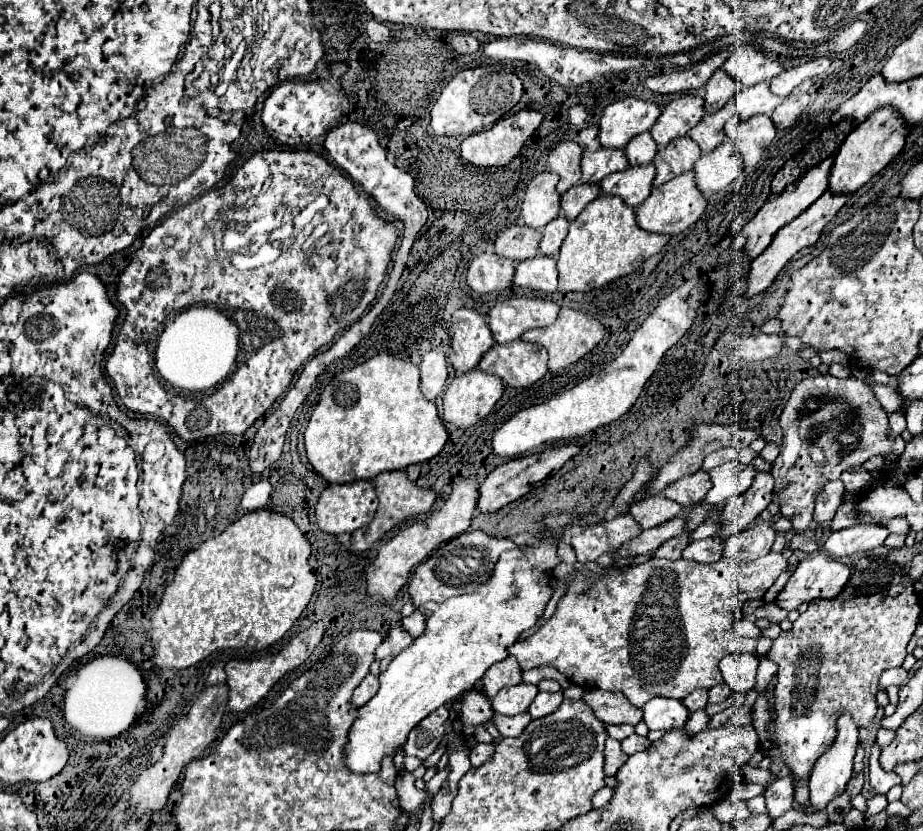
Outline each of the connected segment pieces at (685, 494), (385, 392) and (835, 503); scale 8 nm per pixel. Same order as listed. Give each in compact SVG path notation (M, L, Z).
M697 471L693 475L687 475L675 483L671 483L665 489L665 497L673 499L677 503L681 503L683 507L687 503L695 503L695 501L703 501L707 491L711 489L711 481L709 481L709 473L707 471Z
M385 353L337 375L325 387L305 429L307 459L329 483L375 479L383 471L423 463L435 457L447 439L435 405L421 393L419 367Z
M831 481L823 487L815 501L815 523L829 523L835 517L835 511L839 509L841 501L845 497L843 481Z

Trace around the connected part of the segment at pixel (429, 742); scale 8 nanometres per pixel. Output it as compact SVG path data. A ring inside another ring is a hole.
M447 707L435 709L431 715L427 715L409 735L407 743L403 745L405 755L415 755L419 759L427 759L437 745L441 743L445 735L445 723L449 719Z

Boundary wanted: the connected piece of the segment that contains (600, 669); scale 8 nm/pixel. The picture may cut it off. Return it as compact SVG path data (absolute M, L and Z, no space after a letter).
M767 553L765 557L757 559L757 561L751 561L751 563L739 563L737 559L729 559L729 557L723 557L715 563L695 563L695 561L687 561L687 559L677 559L677 561L671 561L671 559L649 559L647 563L641 563L641 565L633 565L633 567L627 567L627 569L615 569L615 567L603 567L599 563L585 563L583 565L591 575L587 577L585 573L581 571L575 571L571 575L571 579L565 583L565 593L561 595L559 603L557 603L557 609L555 613L533 633L529 635L527 639L523 641L515 641L513 645L507 647L509 655L513 655L521 669L533 669L533 667L543 667L543 665L551 665L555 667L559 673L563 673L571 683L583 687L583 689L605 689L605 691L619 691L623 693L635 707L643 707L649 699L653 697L673 697L673 699L685 699L693 689L699 689L699 687L713 687L717 683L721 683L721 671L719 671L719 661L725 657L725 655L731 655L731 653L755 653L755 647L757 647L757 639L745 639L741 635L729 635L729 631L733 629L733 623L735 623L735 617L741 613L743 605L747 601L753 601L753 599L761 599L763 593L775 583L777 579L777 569L787 569L787 559L781 555L781 553Z

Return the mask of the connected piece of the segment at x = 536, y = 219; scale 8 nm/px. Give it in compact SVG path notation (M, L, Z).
M541 173L529 183L521 209L521 221L527 227L543 229L559 215L559 195L555 191L557 181L559 177L555 173Z

